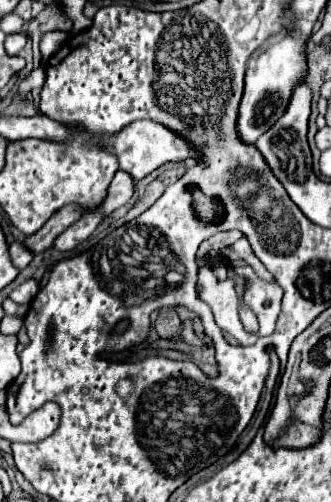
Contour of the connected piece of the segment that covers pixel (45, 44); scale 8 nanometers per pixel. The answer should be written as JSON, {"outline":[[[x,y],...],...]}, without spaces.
{"outline":[[[50,31],[50,33],[44,33],[40,37],[40,53],[42,53],[42,59],[50,59],[64,43],[64,39],[68,37],[68,33],[64,31]]]}

